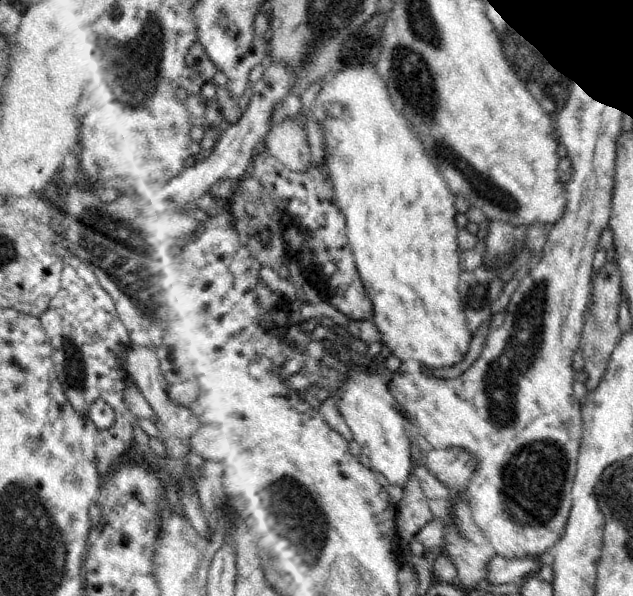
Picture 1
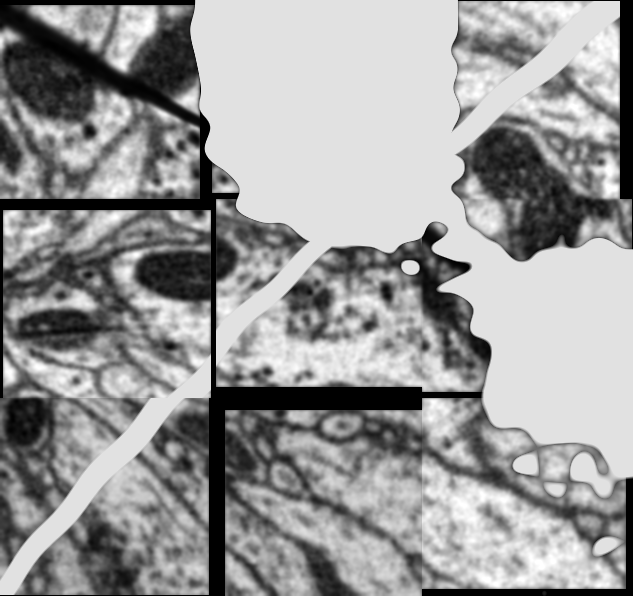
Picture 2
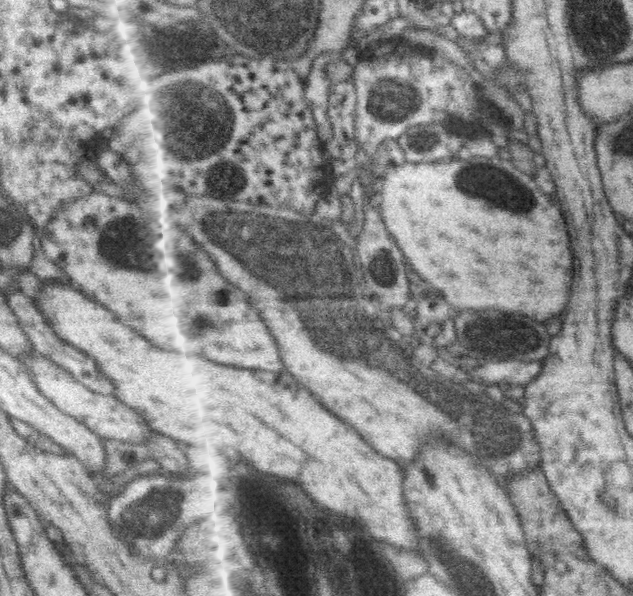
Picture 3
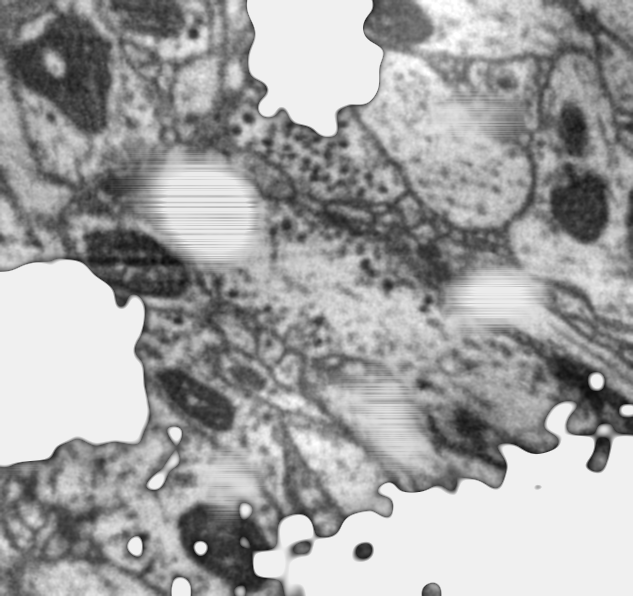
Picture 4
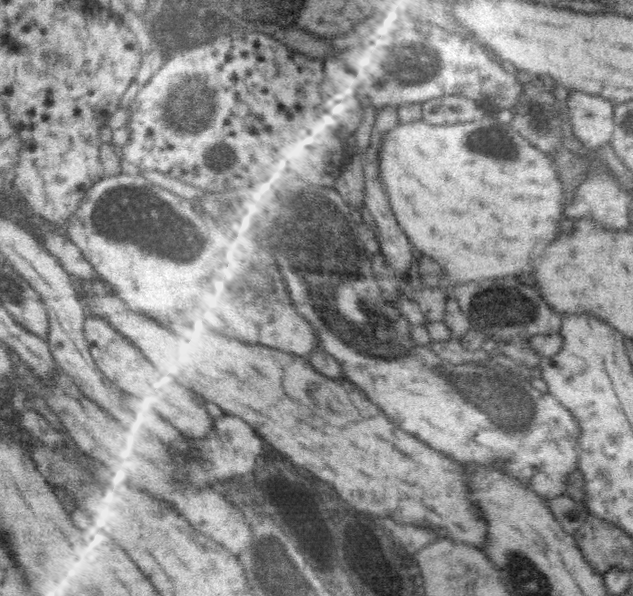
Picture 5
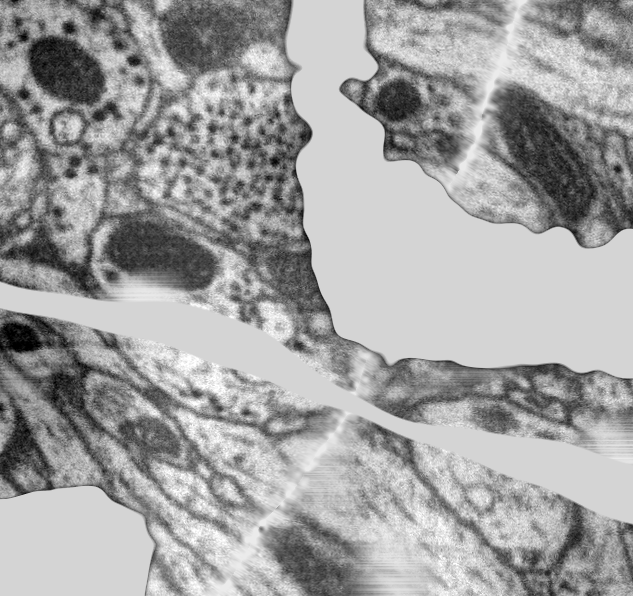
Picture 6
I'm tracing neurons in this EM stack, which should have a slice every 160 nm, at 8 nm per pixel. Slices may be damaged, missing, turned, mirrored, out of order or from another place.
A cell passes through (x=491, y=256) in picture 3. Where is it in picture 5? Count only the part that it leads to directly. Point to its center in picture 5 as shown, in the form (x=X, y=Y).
(x=473, y=192)

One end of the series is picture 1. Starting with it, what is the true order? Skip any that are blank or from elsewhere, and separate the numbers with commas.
1, 4, 2, 6, 5, 3

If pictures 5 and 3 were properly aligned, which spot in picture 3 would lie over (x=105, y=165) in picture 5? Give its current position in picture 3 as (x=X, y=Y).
(x=106, y=188)

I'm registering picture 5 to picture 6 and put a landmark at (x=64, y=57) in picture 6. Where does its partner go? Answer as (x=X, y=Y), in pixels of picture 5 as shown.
(x=65, y=45)

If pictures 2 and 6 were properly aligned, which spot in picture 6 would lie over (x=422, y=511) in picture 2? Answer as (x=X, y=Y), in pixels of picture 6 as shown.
(x=406, y=520)

